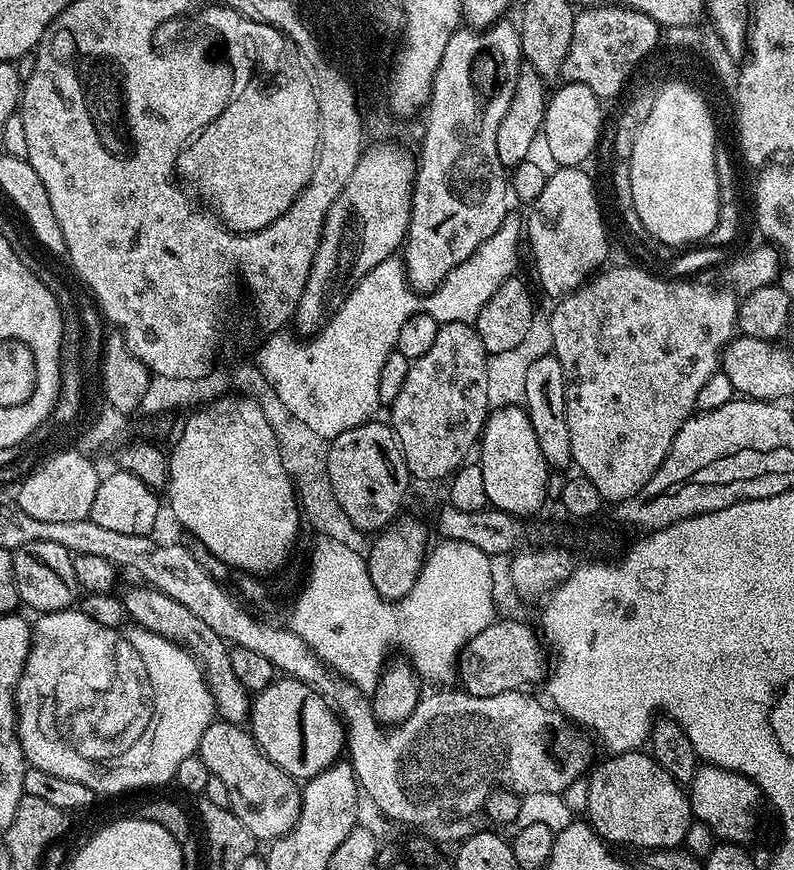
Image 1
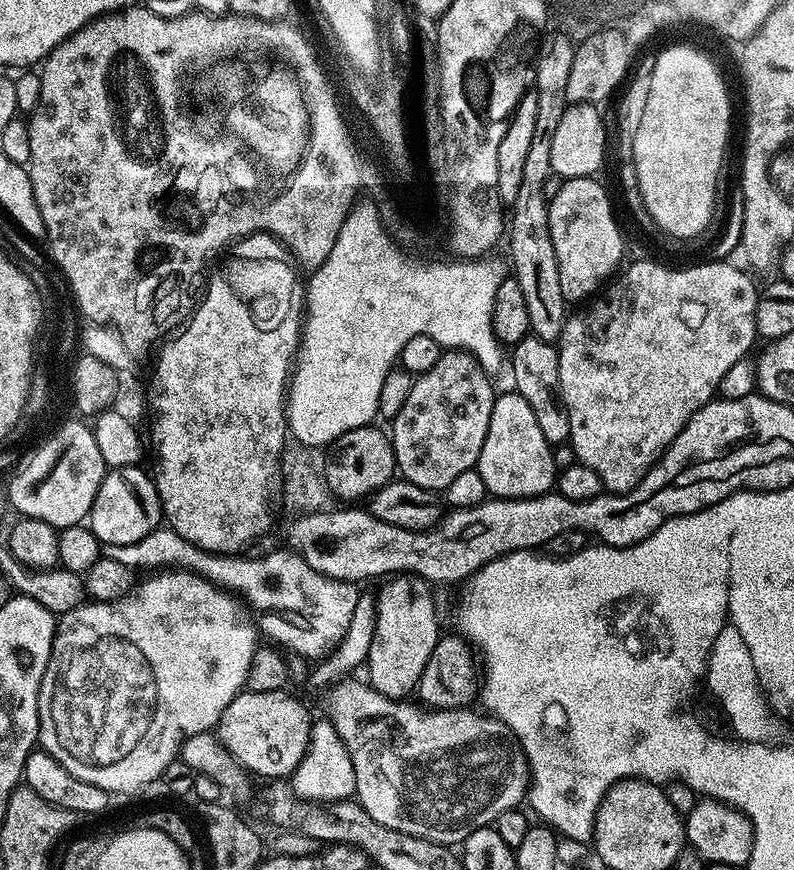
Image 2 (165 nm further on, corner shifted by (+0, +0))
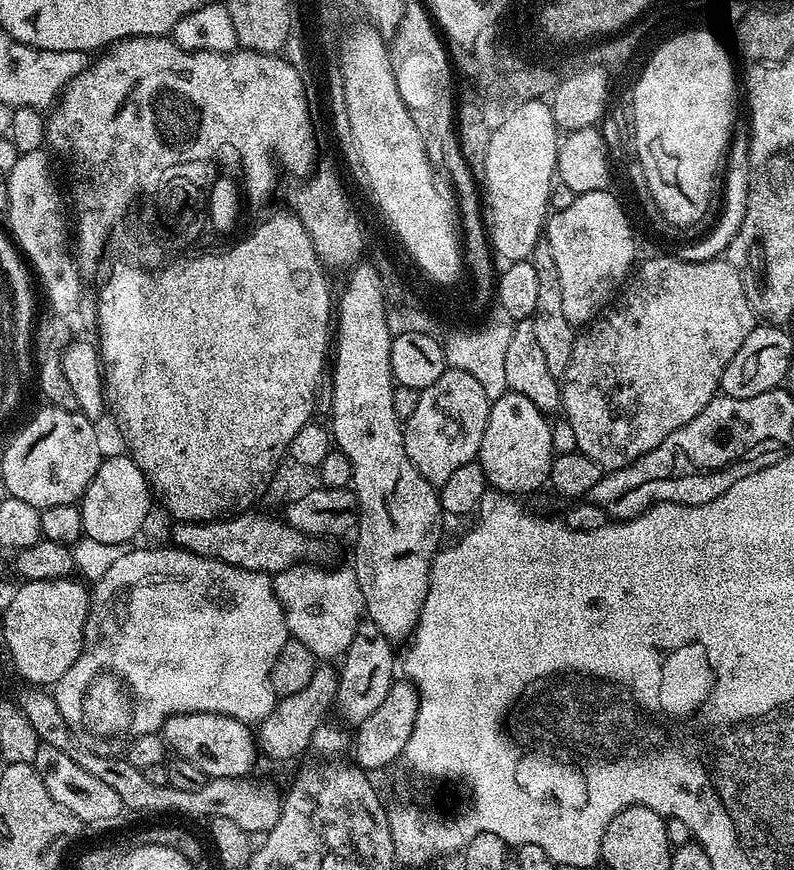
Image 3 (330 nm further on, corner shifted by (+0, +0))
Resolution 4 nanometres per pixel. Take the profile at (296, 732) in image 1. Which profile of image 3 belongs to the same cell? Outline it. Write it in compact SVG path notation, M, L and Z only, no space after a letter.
M191 712L171 716L164 724L162 737L173 753L186 762L194 762L206 778L244 778L256 764L258 740L247 723L226 714Z

